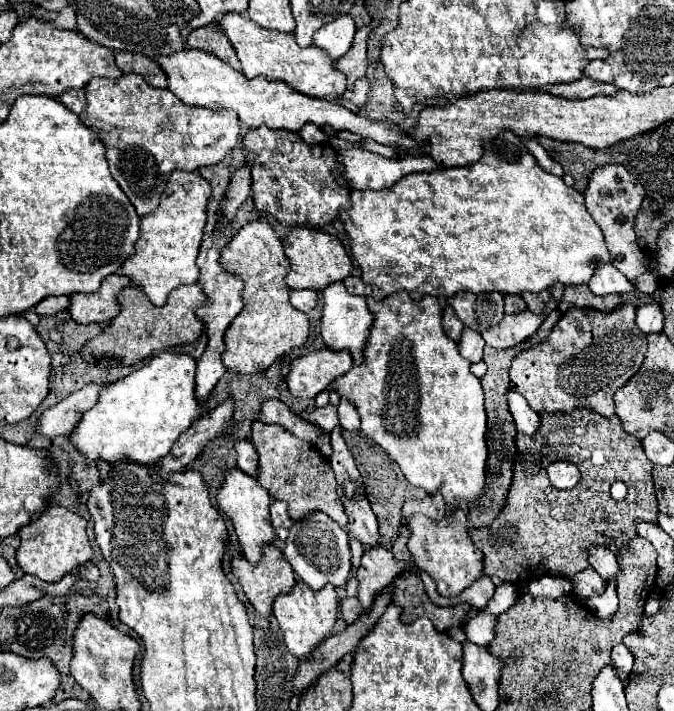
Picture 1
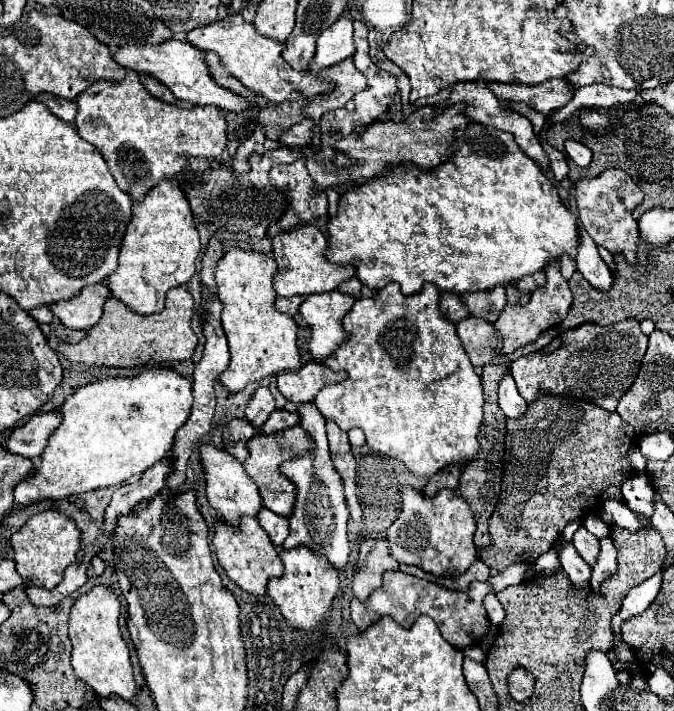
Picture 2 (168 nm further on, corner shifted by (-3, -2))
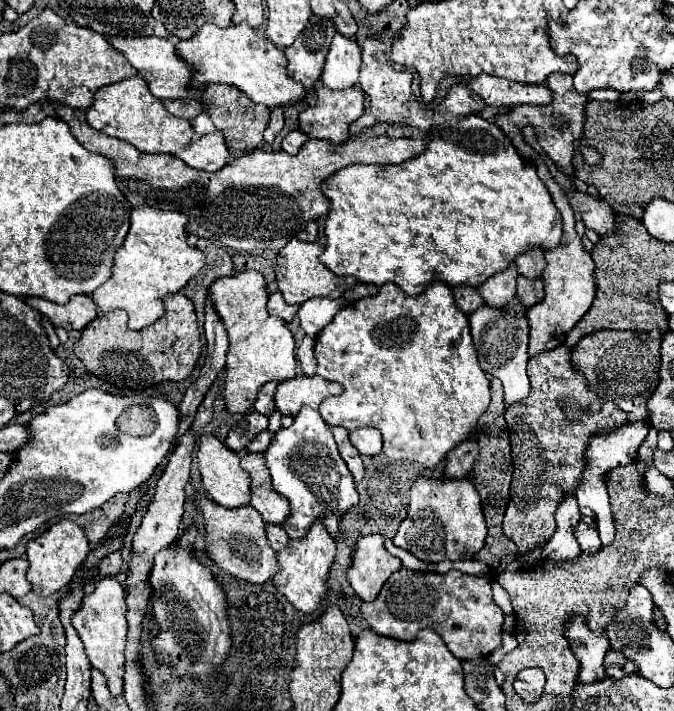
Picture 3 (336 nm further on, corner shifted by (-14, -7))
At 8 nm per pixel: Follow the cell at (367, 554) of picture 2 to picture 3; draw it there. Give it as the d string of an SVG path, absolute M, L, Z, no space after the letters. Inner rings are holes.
M371 534L357 540L357 552L347 576L361 600L375 600L387 578L401 566L399 558L385 550L385 538Z

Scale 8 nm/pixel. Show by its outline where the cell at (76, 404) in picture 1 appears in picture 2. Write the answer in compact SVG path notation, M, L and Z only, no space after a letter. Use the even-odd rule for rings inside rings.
M58 411L34 415L28 423L12 429L12 435L6 439L6 449L26 459L38 457L44 451L50 433L60 425L60 419Z

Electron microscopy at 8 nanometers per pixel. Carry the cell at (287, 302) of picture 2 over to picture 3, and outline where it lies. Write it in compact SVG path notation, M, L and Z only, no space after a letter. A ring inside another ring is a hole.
M275 292L275 294L271 294L271 296L269 296L267 310L269 310L269 314L283 318L285 322L291 322L291 320L297 316L299 306L295 306L295 304L293 304L293 306L291 306L291 304L287 304L287 302L283 300L283 296L281 296L279 292Z

